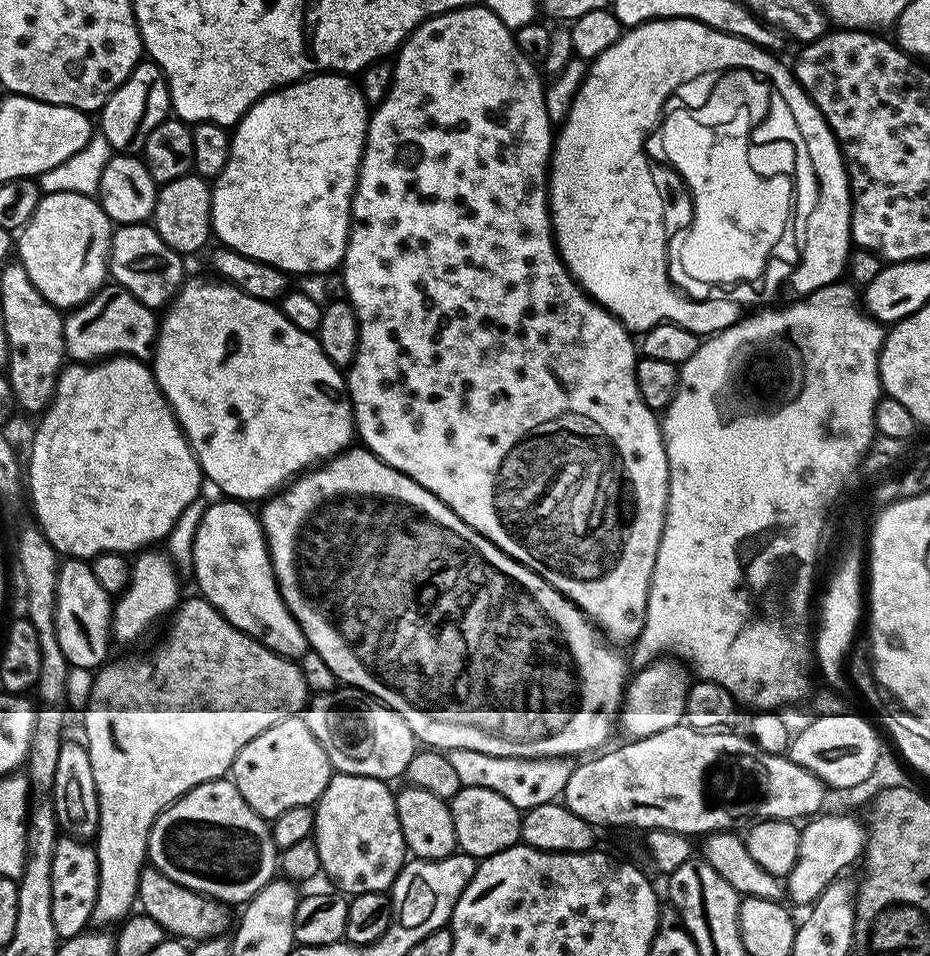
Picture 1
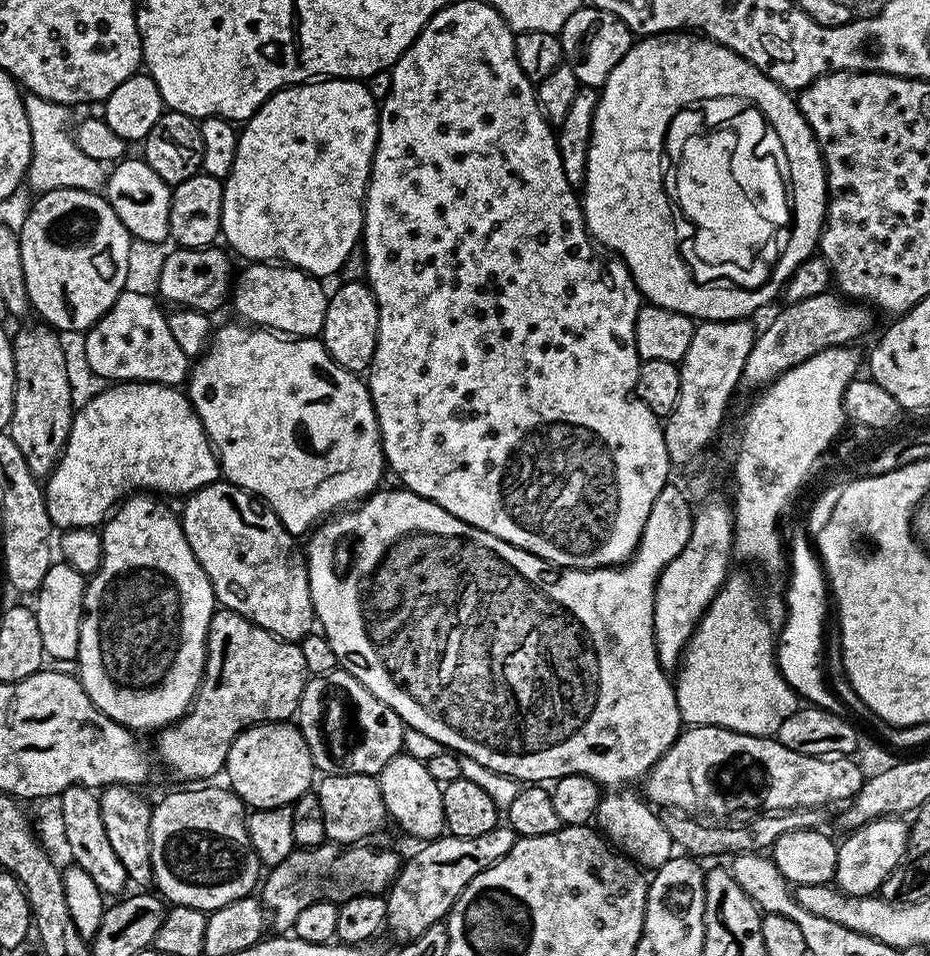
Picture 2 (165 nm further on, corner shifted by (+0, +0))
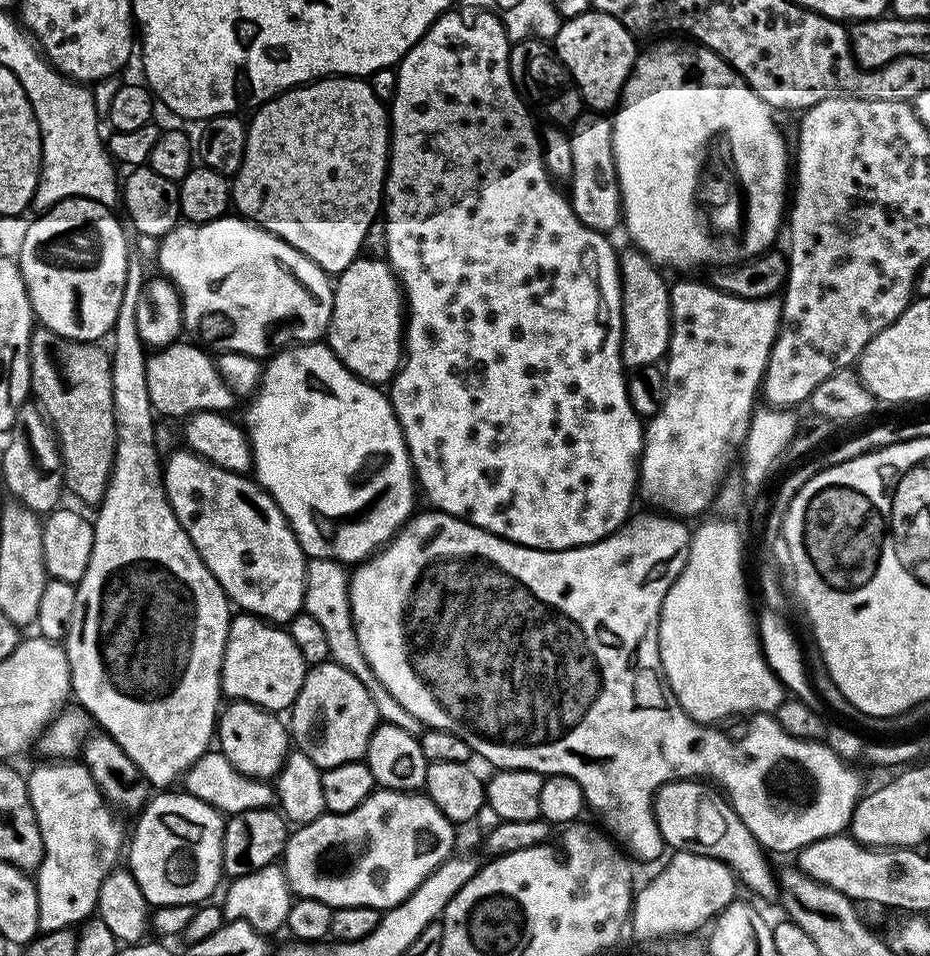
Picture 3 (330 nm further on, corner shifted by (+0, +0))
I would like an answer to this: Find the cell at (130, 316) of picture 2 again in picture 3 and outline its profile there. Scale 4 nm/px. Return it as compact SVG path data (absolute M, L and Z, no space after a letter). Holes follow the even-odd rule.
M177 342L153 351L147 357L145 362L146 385L149 386L149 396L152 407L162 417L164 416L180 416L179 418L187 418L196 412L222 412L227 413L228 407L234 402L234 395L227 388L224 381L224 375L216 366L216 361L203 347L197 346L195 343Z

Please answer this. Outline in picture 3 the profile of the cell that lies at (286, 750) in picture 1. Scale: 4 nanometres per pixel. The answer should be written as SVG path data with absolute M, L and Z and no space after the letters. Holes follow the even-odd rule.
M245 700L225 703L219 713L214 733L219 751L223 752L225 758L242 774L271 781L282 770L290 751L290 732L285 721L283 724L280 719L281 717L277 713Z

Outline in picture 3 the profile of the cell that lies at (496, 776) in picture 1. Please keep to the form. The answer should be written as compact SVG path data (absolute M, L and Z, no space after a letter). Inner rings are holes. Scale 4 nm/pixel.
M313 557L305 565L307 578L304 587L303 609L311 614L312 618L321 623L325 631L326 640L329 643L329 659L344 669L350 670L352 674L367 688L375 702L376 713L383 723L398 726L411 736L417 737L423 732L423 724L414 715L398 703L392 694L378 681L369 663L366 662L362 648L358 644L356 628L353 626L352 611L349 608L348 582L350 579L347 569L337 560L318 559Z

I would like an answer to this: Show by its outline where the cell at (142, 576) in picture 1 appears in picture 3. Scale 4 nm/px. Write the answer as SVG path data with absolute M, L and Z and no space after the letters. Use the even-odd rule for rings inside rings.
M136 250L129 251L127 264L126 286L123 288L122 302L119 303L118 317L115 318L115 326L112 331L114 338L114 350L111 349L111 393L114 394L114 424L115 424L115 458L112 463L112 473L108 479L108 488L104 492L104 499L100 501L95 509L94 527L94 550L90 550L90 566L86 566L86 574L82 574L79 584L76 585L76 597L74 598L74 618L70 618L70 630L66 637L66 651L68 654L68 665L72 675L71 695L75 703L88 713L93 721L96 720L101 729L107 732L122 750L126 750L128 757L142 770L142 774L147 778L149 785L156 790L164 790L181 779L185 772L202 758L202 754L209 751L213 743L214 733L218 723L218 713L222 708L222 693L220 691L220 671L222 670L222 658L224 657L224 647L228 641L228 622L230 619L230 601L228 595L218 586L214 574L202 562L194 542L182 530L178 518L168 501L168 495L164 489L164 474L162 471L162 458L158 456L158 446L156 444L156 419L155 409L152 407L149 396L149 386L146 385L145 362L147 360L146 346L141 342L138 336L137 314L138 295L144 288L146 273Z

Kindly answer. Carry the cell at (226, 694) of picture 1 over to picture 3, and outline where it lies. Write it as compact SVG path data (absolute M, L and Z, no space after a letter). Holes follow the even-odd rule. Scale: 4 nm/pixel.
M236 614L228 622L228 641L224 647L220 691L229 701L245 700L277 714L291 709L302 690L306 665L294 638L283 627L251 614Z

